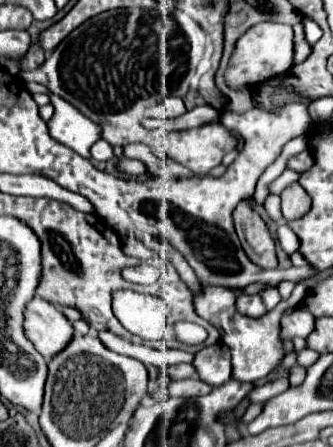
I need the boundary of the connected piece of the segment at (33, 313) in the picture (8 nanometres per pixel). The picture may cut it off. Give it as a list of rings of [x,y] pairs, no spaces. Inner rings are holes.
[[[33,297],[27,303],[23,331],[47,361],[73,337],[73,325],[67,321],[61,309],[41,297]]]

